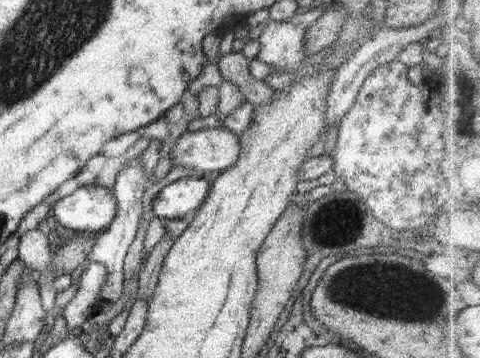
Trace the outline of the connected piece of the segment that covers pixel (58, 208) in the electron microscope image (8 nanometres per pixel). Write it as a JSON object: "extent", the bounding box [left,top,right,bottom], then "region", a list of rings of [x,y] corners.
{"extent":[53,184,117,234],"region":[[[97,184],[79,186],[71,195],[53,203],[54,218],[72,234],[104,231],[117,213],[112,189]]]}

